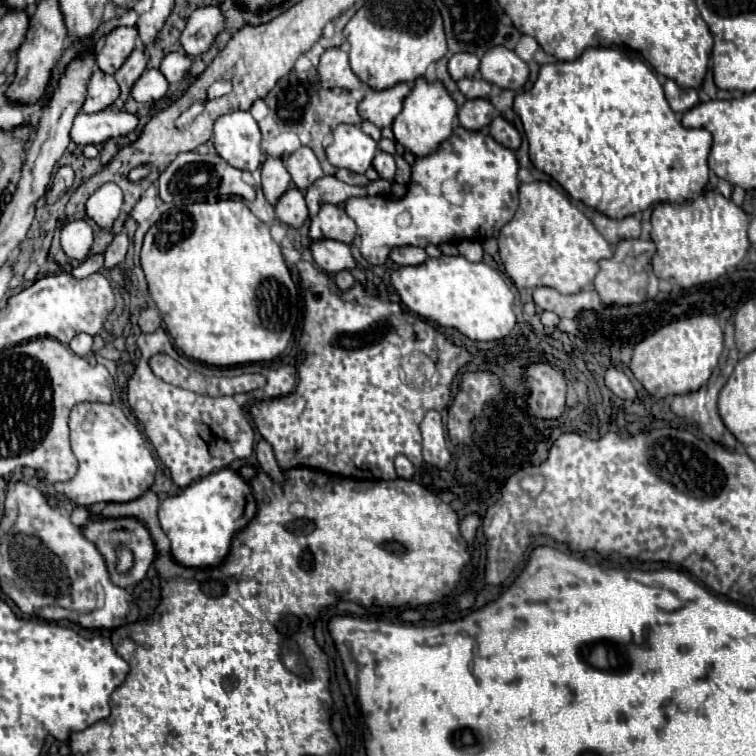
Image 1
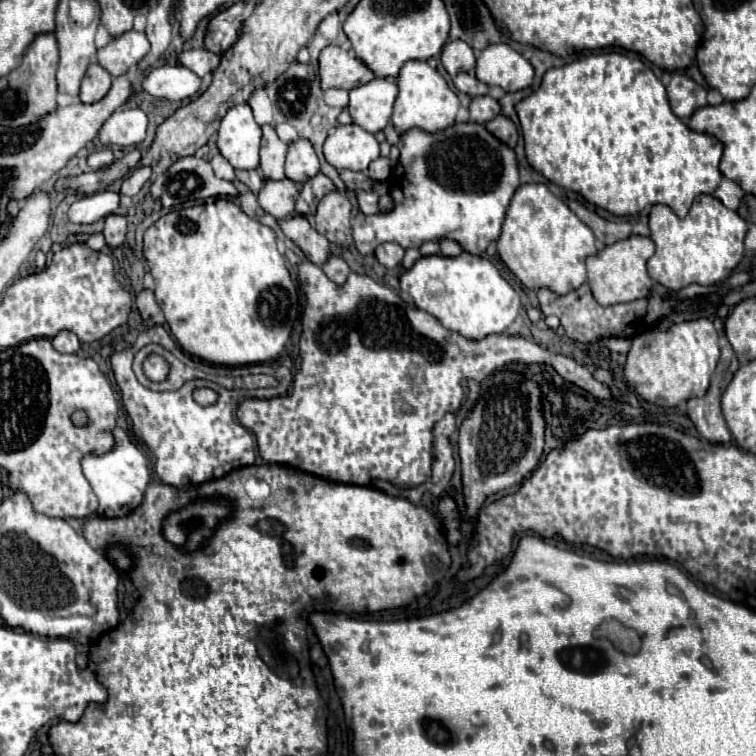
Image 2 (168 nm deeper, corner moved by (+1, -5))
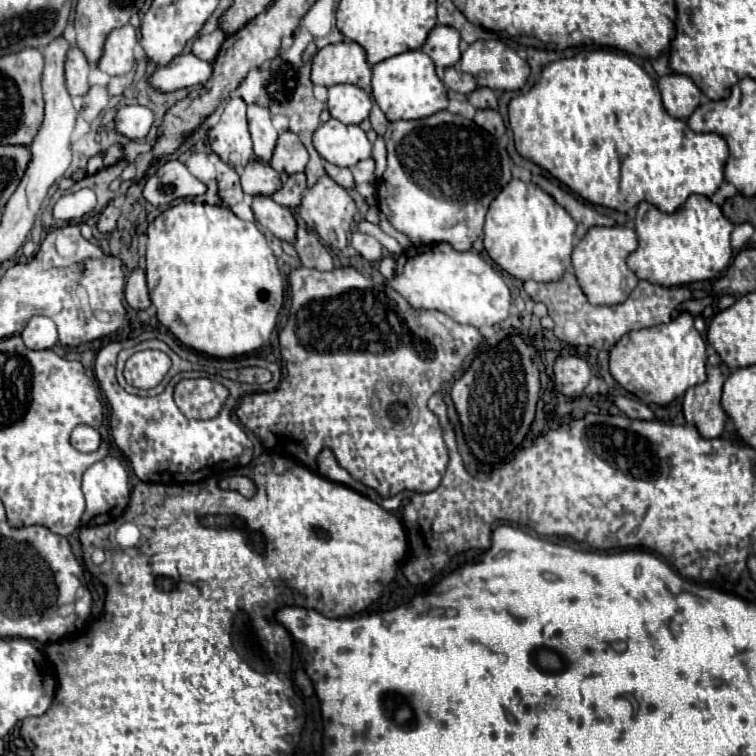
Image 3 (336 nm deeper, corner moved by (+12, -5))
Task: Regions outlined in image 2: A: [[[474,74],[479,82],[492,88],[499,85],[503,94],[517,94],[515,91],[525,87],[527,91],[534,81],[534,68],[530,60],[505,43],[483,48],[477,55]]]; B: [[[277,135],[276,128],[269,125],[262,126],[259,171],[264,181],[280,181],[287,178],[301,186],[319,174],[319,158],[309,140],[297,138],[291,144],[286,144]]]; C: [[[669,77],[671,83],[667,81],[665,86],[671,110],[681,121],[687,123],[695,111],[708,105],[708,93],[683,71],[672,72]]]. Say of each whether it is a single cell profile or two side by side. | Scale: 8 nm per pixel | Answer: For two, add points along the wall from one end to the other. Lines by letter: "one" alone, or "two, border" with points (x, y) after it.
A: one
B: two, border (288, 144), (283, 165), (286, 177)
C: one

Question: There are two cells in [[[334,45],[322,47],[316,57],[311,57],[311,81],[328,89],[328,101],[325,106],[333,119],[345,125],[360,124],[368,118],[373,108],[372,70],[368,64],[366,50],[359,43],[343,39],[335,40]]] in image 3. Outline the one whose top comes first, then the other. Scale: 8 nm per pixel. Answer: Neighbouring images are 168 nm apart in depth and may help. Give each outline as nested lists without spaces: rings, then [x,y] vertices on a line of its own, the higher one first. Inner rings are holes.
[[[343,39],[334,45],[322,47],[311,57],[311,81],[314,85],[352,84],[363,91],[372,92],[372,70],[366,50],[359,43]]]
[[[352,84],[332,85],[325,106],[333,119],[345,125],[360,124],[373,108],[373,96]]]

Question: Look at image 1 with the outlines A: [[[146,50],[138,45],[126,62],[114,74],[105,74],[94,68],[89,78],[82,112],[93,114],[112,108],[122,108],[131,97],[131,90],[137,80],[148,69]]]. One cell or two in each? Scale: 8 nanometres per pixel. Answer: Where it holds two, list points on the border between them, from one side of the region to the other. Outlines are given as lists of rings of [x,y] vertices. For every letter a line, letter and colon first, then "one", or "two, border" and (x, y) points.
A: two, border (114, 75), (119, 93), (111, 105)

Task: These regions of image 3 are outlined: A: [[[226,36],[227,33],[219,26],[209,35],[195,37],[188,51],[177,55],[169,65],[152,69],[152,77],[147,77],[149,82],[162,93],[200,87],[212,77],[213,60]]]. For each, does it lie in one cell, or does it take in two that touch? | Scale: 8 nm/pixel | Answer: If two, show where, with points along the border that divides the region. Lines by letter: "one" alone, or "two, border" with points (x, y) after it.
A: two, border (188, 50), (200, 57), (212, 62)

